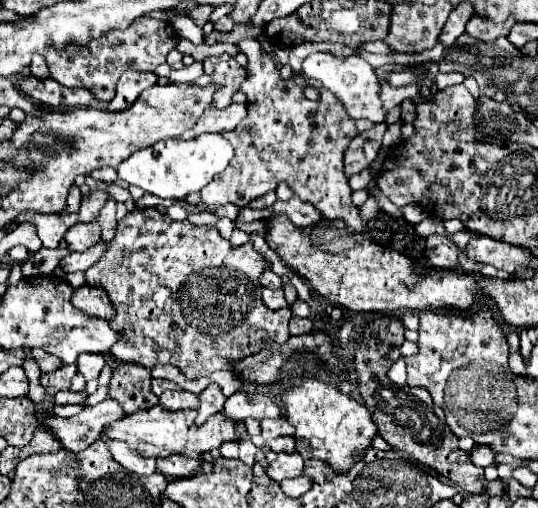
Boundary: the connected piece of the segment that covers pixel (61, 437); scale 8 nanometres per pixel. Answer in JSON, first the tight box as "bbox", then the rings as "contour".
{"bbox":[40,400,124,452],"contour":[[[104,400],[70,418],[44,416],[40,418],[40,426],[44,426],[62,444],[62,448],[70,452],[80,452],[100,438],[104,426],[122,416],[124,412],[116,400]]]}

